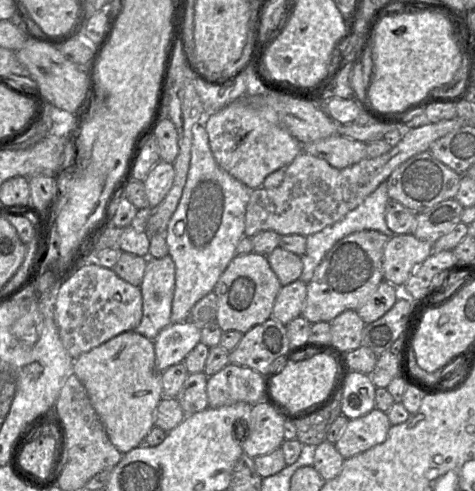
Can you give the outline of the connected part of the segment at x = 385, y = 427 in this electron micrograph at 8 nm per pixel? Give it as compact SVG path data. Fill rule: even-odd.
M376 407L367 414L349 419L335 447L344 459L385 441L391 427L388 415Z

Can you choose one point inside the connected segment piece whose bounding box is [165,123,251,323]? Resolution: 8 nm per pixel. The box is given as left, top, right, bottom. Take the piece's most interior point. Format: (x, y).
(202, 236)

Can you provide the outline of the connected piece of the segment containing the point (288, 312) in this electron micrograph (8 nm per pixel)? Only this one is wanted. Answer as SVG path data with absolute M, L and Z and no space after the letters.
M300 279L282 286L273 306L272 318L286 325L300 316L306 294L307 283Z

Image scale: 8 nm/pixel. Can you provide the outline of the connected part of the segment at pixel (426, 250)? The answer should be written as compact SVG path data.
M394 234L384 246L384 280L403 287L417 266L432 254L432 244L412 234Z

